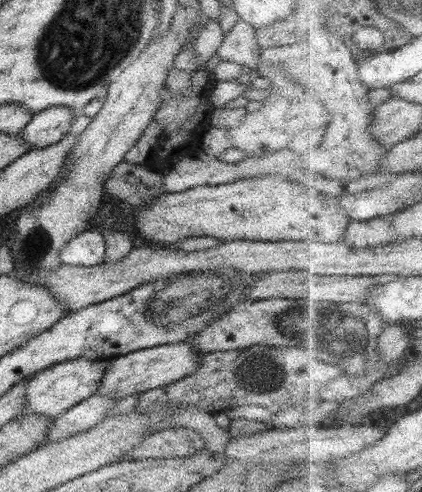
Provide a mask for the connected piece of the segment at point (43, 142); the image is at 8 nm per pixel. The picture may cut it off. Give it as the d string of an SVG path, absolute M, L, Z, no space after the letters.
M54 106L33 113L20 132L22 140L30 150L54 145L70 134L73 118L74 110L68 106Z

